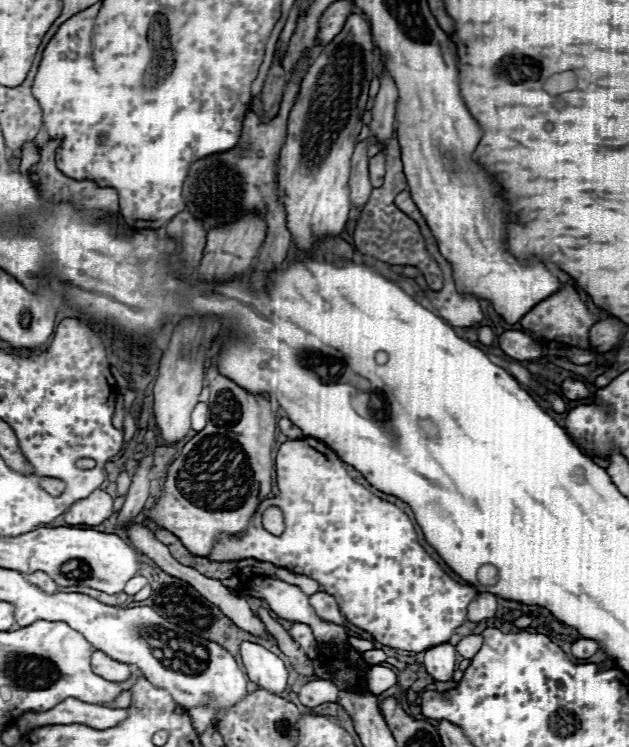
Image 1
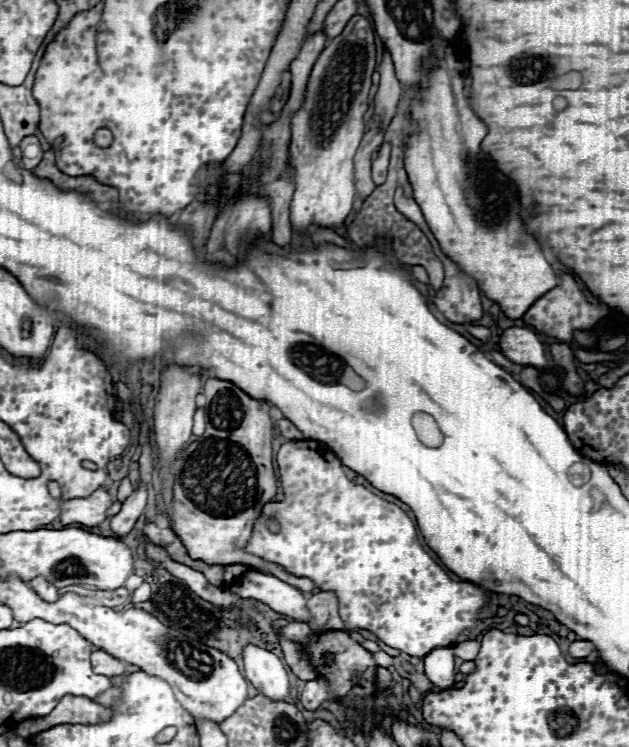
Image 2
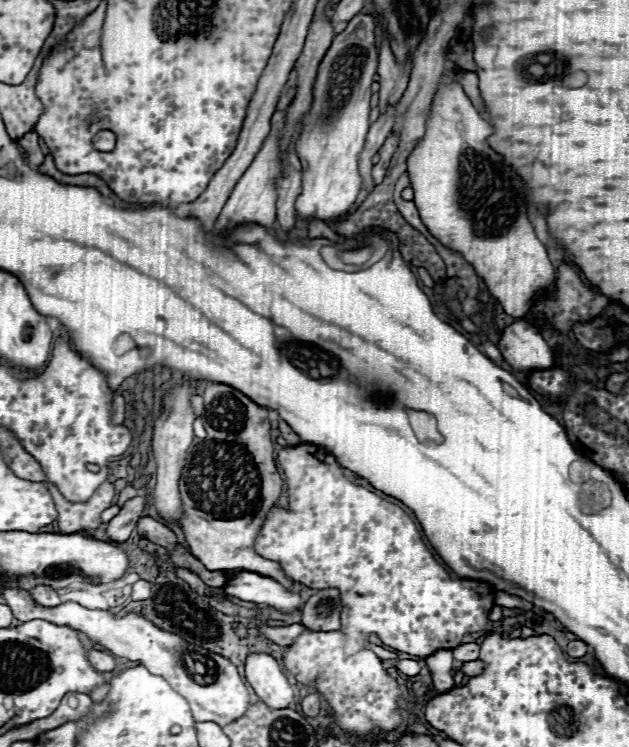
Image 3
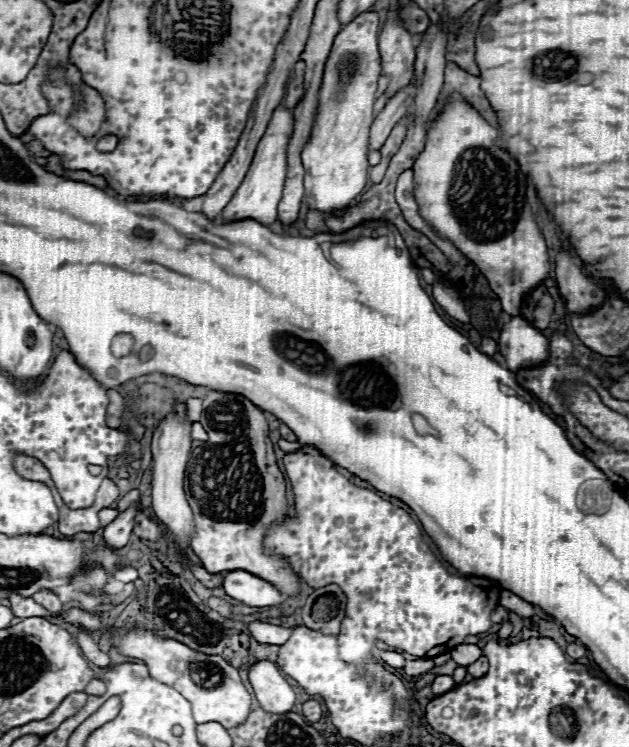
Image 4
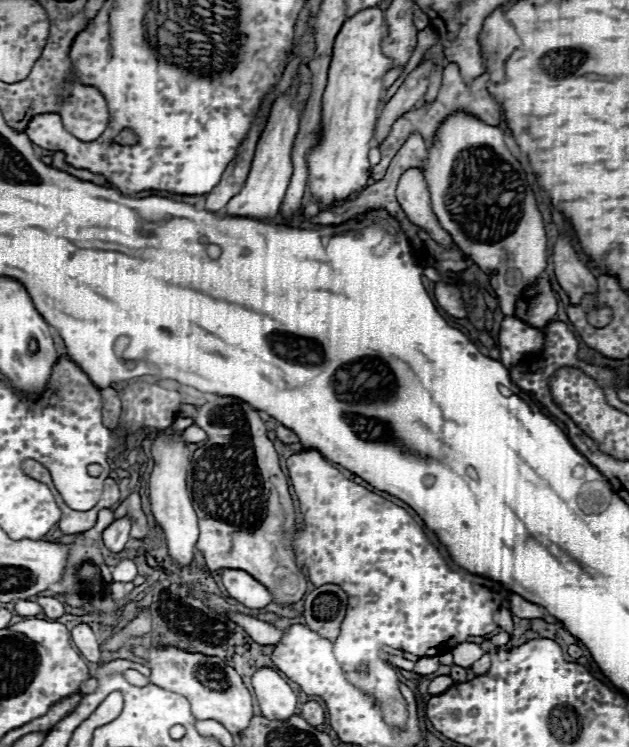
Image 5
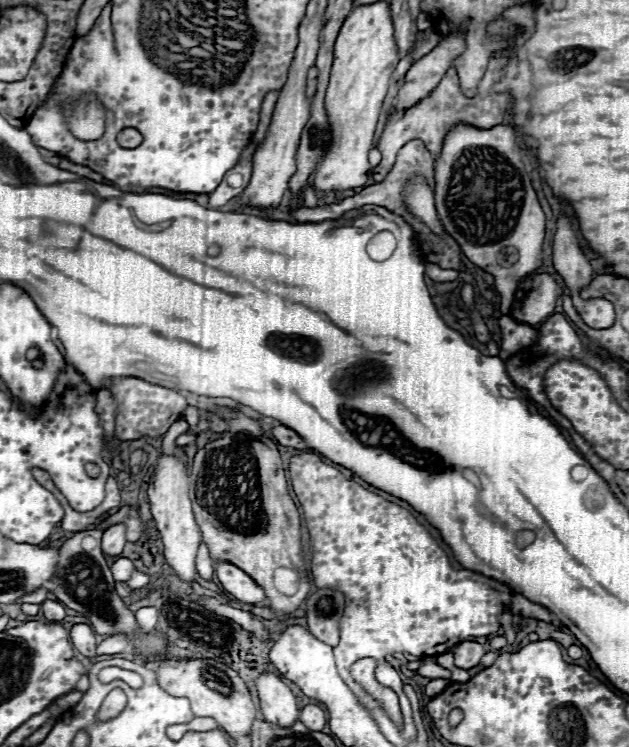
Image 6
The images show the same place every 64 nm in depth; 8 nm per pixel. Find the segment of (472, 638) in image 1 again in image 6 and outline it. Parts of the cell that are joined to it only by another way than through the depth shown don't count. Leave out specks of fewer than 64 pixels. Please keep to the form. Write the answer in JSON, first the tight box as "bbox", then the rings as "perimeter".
{"bbox":[454,642,486,670],"perimeter":[[[460,642],[460,646],[454,650],[454,664],[458,668],[468,670],[468,668],[474,668],[484,654],[486,654],[486,650],[484,650],[482,644],[478,644],[478,642]]]}

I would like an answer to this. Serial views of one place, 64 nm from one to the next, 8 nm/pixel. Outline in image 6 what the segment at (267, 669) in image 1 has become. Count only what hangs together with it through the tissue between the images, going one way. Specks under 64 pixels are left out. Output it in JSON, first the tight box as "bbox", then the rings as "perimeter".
{"bbox":[256,672,298,726],"perimeter":[[[264,672],[256,678],[258,698],[266,722],[278,726],[292,726],[298,720],[298,704],[292,690],[272,672]]]}

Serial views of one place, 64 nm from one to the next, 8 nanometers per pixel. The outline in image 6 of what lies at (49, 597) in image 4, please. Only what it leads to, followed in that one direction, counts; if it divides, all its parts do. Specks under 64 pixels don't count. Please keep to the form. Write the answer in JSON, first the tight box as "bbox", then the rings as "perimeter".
{"bbox":[42,600,66,622],"perimeter":[[[44,600],[42,602],[42,612],[44,612],[46,620],[52,620],[52,622],[60,622],[66,616],[66,608],[58,600]]]}

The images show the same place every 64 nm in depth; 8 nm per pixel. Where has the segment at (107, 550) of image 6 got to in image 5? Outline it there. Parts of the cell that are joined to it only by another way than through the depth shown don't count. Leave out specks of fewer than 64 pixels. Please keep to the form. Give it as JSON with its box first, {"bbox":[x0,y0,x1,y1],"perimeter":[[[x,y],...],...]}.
{"bbox":[104,516,130,552],"perimeter":[[[124,516],[116,522],[112,522],[106,530],[104,530],[104,544],[110,552],[120,552],[124,548],[124,544],[130,538],[130,516]]]}

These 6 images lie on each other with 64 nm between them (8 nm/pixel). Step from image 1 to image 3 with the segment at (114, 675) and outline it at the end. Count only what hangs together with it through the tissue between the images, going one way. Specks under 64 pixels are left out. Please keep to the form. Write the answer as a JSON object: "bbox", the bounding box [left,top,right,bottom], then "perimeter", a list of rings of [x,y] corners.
{"bbox":[88,648,116,672],"perimeter":[[[90,648],[90,650],[88,650],[88,658],[90,658],[90,664],[92,664],[98,672],[114,672],[114,670],[116,670],[116,660],[114,660],[114,656],[110,656],[108,652],[100,652],[100,650]]]}

